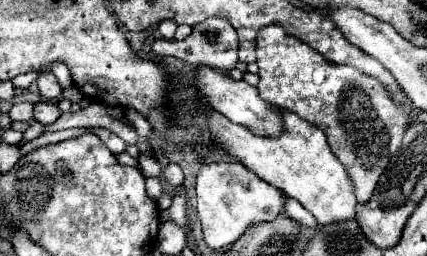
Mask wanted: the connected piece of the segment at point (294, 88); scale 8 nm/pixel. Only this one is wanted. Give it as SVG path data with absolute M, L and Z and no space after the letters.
M267 26L257 36L257 66L259 66L259 92L261 98L267 102L289 108L297 116L305 118L307 122L321 128L327 136L327 142L333 150L333 154L339 158L339 162L345 166L347 174L355 182L355 196L359 202L367 202L383 174L383 170L389 164L389 156L401 148L401 138L405 134L407 126L407 108L397 106L387 96L385 88L379 80L373 80L371 76L355 70L353 66L337 66L327 62L317 50L311 46L301 44L297 38L289 36L279 26Z

